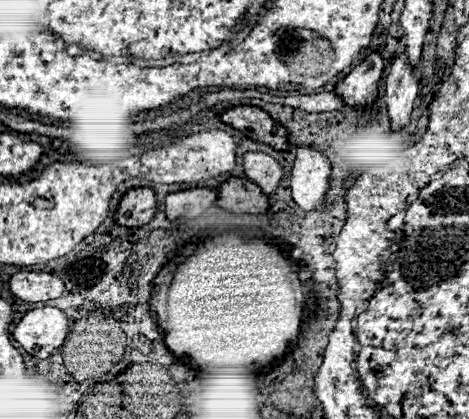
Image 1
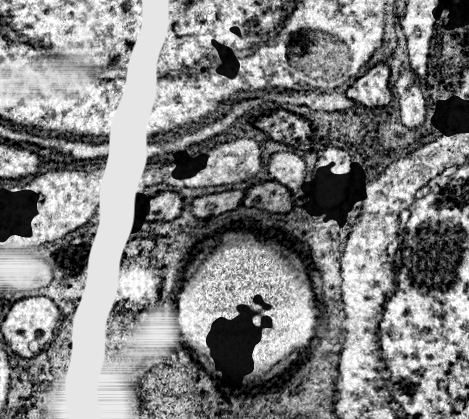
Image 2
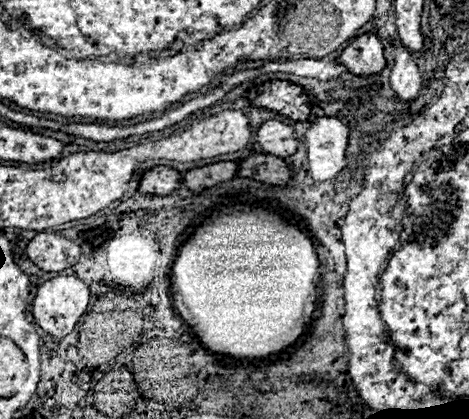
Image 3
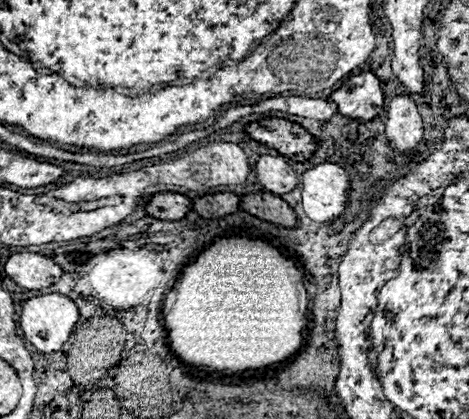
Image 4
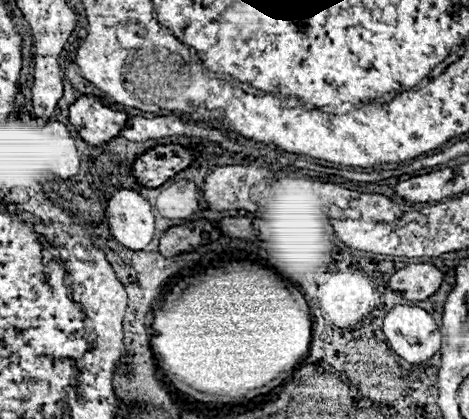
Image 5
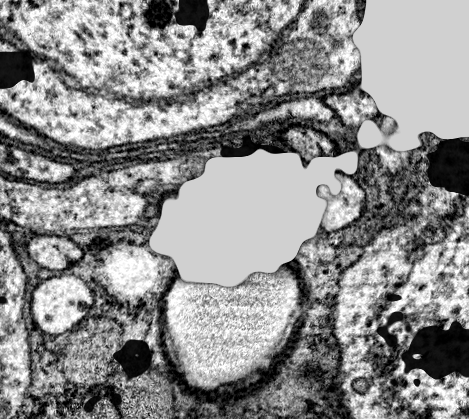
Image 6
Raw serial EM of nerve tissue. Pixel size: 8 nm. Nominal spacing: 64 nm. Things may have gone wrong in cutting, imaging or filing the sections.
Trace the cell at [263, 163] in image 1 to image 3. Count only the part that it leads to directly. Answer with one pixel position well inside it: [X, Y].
[276, 139]

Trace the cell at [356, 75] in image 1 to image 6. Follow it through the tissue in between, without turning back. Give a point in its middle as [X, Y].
[358, 109]

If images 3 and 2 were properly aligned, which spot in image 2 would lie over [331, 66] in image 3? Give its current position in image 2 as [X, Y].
[344, 100]

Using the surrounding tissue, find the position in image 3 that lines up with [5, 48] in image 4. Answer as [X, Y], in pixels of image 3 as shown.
[2, 29]

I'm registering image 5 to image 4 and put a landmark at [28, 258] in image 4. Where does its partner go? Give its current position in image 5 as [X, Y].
[421, 269]

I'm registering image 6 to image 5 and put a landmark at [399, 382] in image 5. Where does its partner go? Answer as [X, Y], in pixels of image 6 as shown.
[64, 361]

